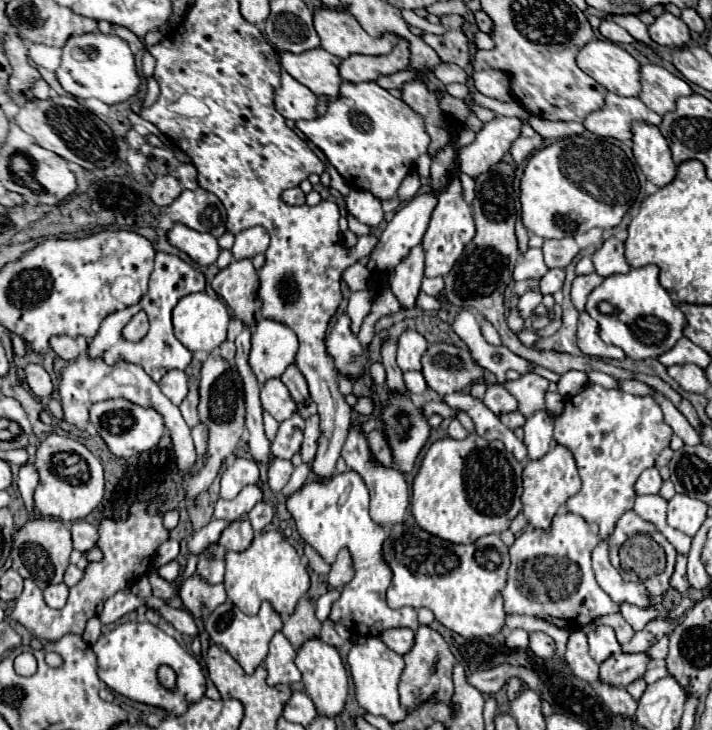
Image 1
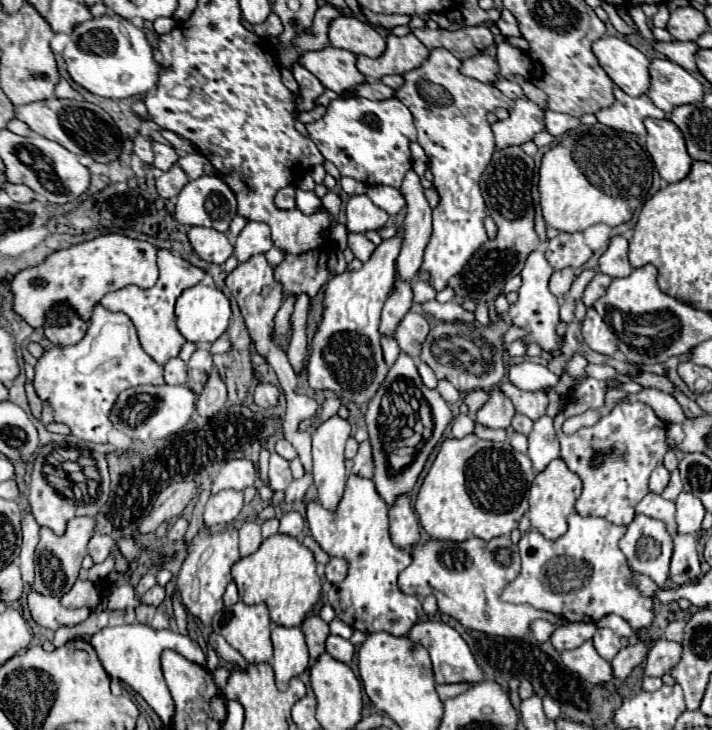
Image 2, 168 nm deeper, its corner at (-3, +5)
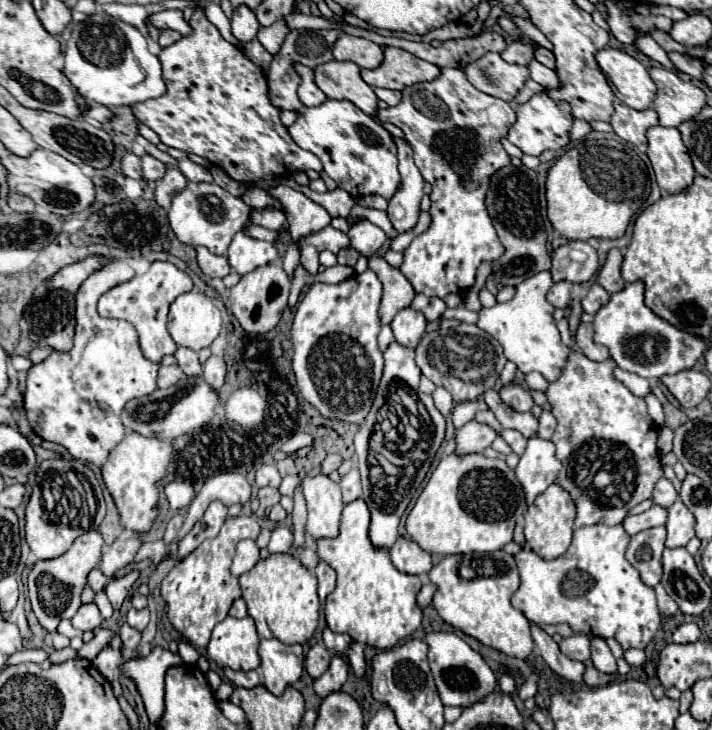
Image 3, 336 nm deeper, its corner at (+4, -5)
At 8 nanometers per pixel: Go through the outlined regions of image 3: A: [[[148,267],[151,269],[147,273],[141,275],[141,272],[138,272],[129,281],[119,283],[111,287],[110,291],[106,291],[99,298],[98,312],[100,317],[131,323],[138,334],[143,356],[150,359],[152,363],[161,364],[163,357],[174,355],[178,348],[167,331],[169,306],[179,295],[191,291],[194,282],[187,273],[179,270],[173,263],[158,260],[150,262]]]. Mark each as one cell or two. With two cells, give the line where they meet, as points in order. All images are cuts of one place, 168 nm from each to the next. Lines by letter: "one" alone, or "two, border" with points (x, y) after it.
A: one

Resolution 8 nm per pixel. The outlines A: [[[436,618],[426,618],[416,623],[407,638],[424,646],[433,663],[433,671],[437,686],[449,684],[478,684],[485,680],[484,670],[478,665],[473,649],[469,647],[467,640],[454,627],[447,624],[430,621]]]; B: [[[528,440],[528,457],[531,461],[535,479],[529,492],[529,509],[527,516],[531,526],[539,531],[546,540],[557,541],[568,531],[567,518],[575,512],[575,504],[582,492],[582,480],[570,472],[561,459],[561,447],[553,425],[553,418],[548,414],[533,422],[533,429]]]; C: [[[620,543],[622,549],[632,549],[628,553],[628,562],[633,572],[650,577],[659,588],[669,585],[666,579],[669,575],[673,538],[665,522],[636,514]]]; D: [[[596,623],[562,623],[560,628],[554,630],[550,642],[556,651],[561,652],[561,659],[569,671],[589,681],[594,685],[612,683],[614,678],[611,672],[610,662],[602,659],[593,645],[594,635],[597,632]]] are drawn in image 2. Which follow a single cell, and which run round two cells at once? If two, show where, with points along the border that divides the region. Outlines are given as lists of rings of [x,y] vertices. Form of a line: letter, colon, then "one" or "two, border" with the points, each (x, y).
A: one
B: two, border (560, 458), (554, 459), (544, 470), (535, 474)
C: one
D: two, border (590, 641), (586, 640), (576, 648), (566, 649), (561, 652)

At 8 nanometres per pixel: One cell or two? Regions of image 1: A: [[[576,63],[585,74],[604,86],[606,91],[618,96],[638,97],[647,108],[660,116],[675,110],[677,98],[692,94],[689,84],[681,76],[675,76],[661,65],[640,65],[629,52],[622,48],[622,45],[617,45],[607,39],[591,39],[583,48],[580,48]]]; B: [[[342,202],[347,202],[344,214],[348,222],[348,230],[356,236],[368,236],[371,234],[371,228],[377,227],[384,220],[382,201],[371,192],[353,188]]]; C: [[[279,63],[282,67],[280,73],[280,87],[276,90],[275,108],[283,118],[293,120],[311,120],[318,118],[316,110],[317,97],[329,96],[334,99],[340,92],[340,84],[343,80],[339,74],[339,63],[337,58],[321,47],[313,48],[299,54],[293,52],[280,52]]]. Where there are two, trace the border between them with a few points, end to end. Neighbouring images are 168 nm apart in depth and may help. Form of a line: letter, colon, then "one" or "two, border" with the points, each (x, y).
A: two, border (640, 65), (639, 82), (641, 89), (638, 96)
B: two, border (345, 212), (349, 212), (371, 227)
C: two, border (282, 70), (284, 69), (317, 96)

